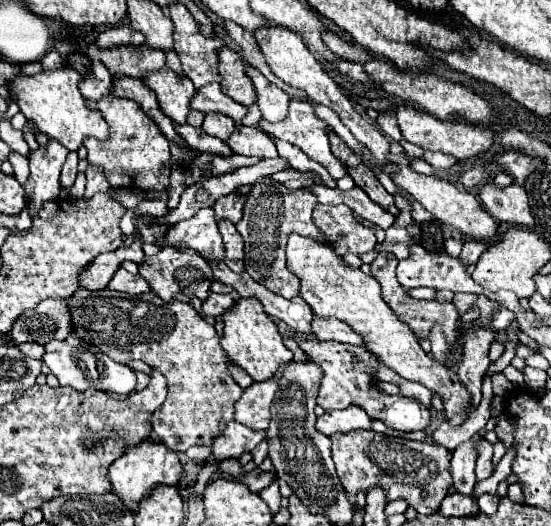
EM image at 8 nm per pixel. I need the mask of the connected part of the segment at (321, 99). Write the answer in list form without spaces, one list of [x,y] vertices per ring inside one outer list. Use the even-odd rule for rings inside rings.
[[[264,26],[264,28],[258,28],[258,32],[254,32],[254,36],[256,36],[256,42],[258,42],[258,46],[260,46],[264,58],[266,58],[266,64],[270,66],[270,70],[272,70],[278,78],[282,78],[286,84],[290,84],[290,86],[294,86],[294,88],[302,88],[302,90],[308,94],[308,98],[310,98],[312,102],[322,104],[322,106],[328,106],[330,110],[334,110],[334,112],[340,116],[342,124],[354,134],[354,138],[356,138],[358,142],[362,142],[374,156],[386,156],[386,152],[388,152],[388,140],[386,140],[386,136],[384,136],[382,132],[378,132],[376,126],[372,126],[370,120],[362,118],[362,116],[352,108],[348,96],[346,96],[346,94],[338,88],[338,84],[322,70],[320,62],[316,60],[314,54],[308,52],[308,48],[304,46],[304,42],[302,42],[302,38],[298,36],[298,32],[294,32],[294,30],[290,30],[290,28],[284,28],[284,26]]]

